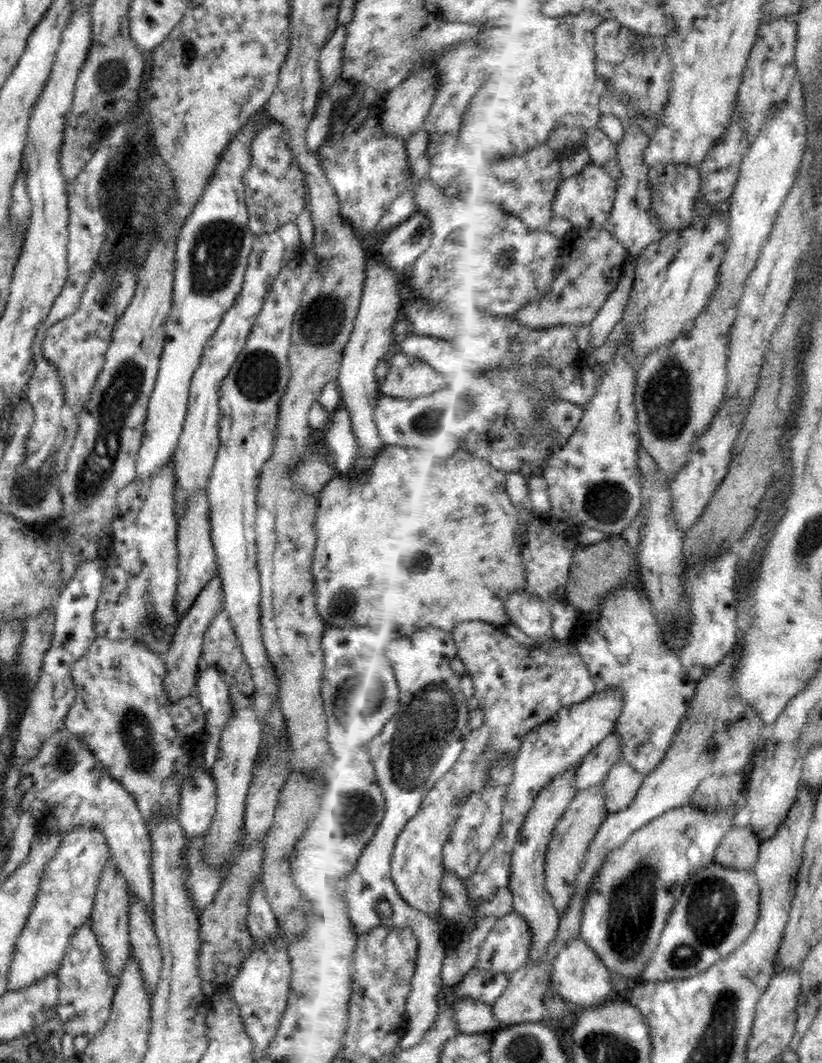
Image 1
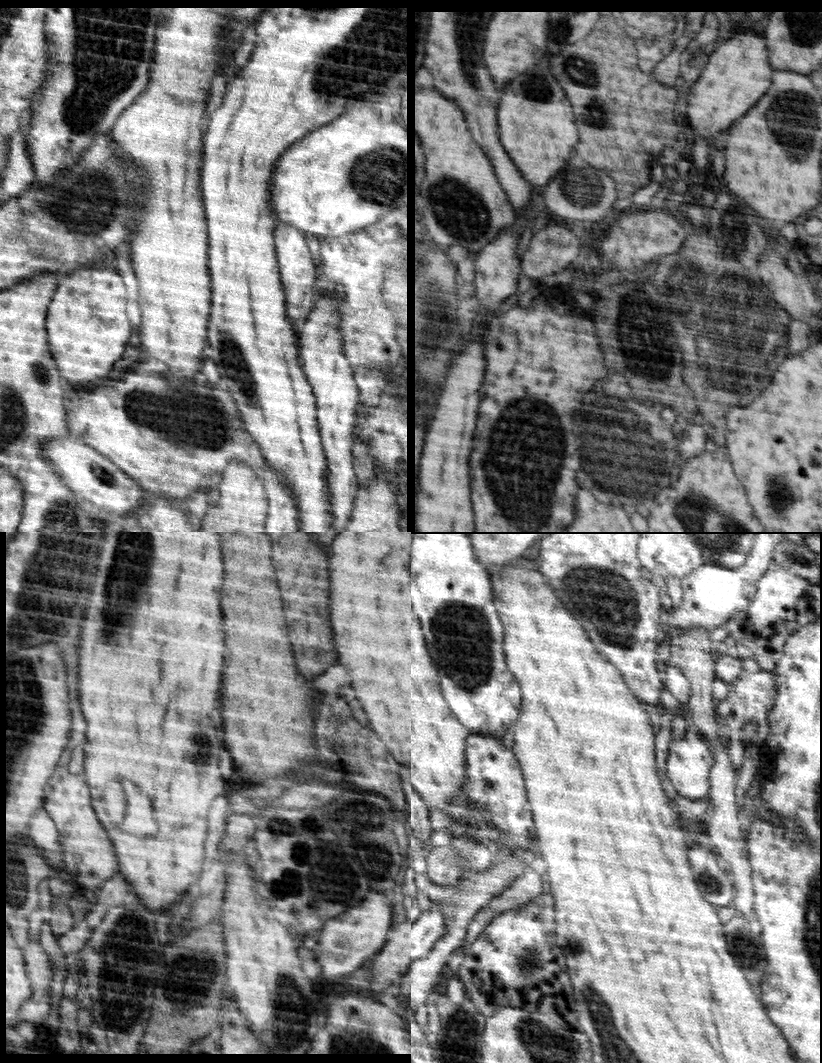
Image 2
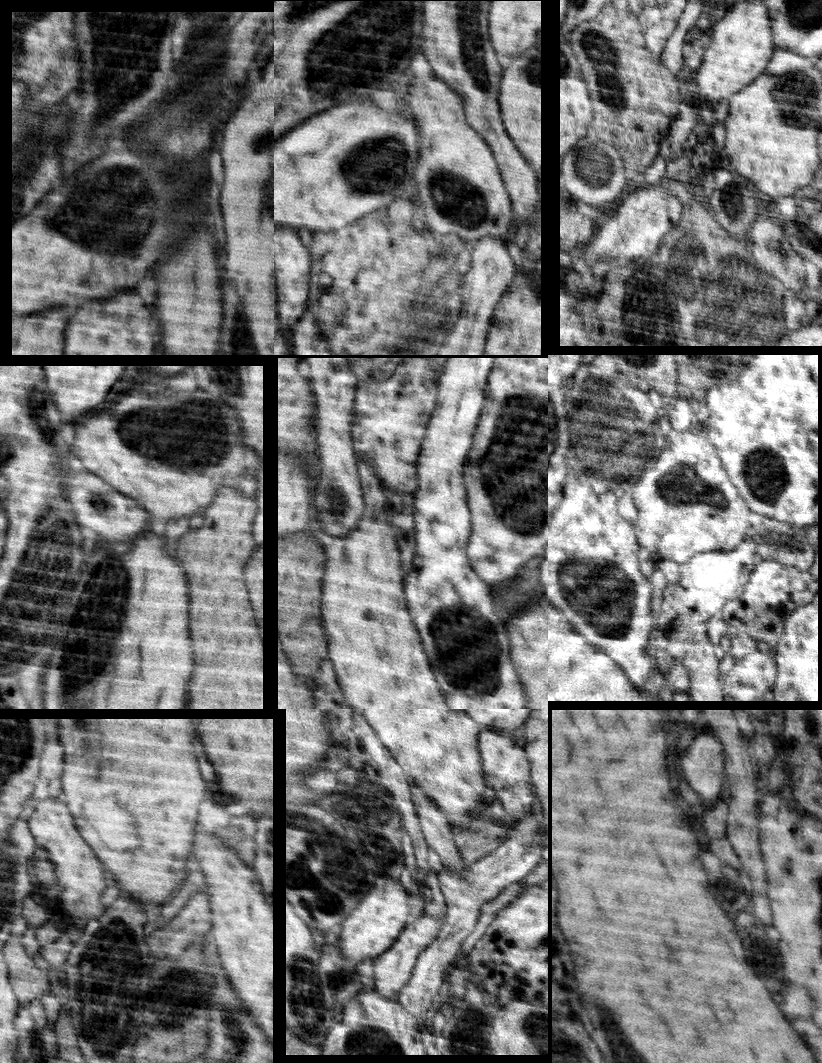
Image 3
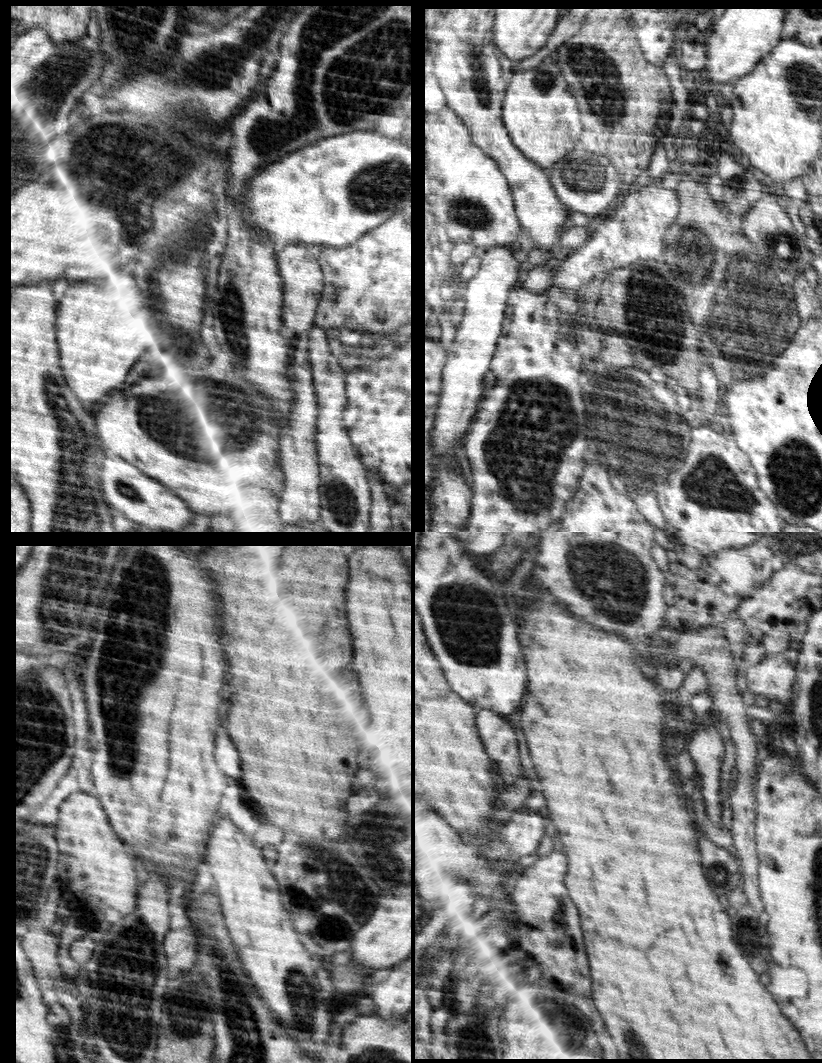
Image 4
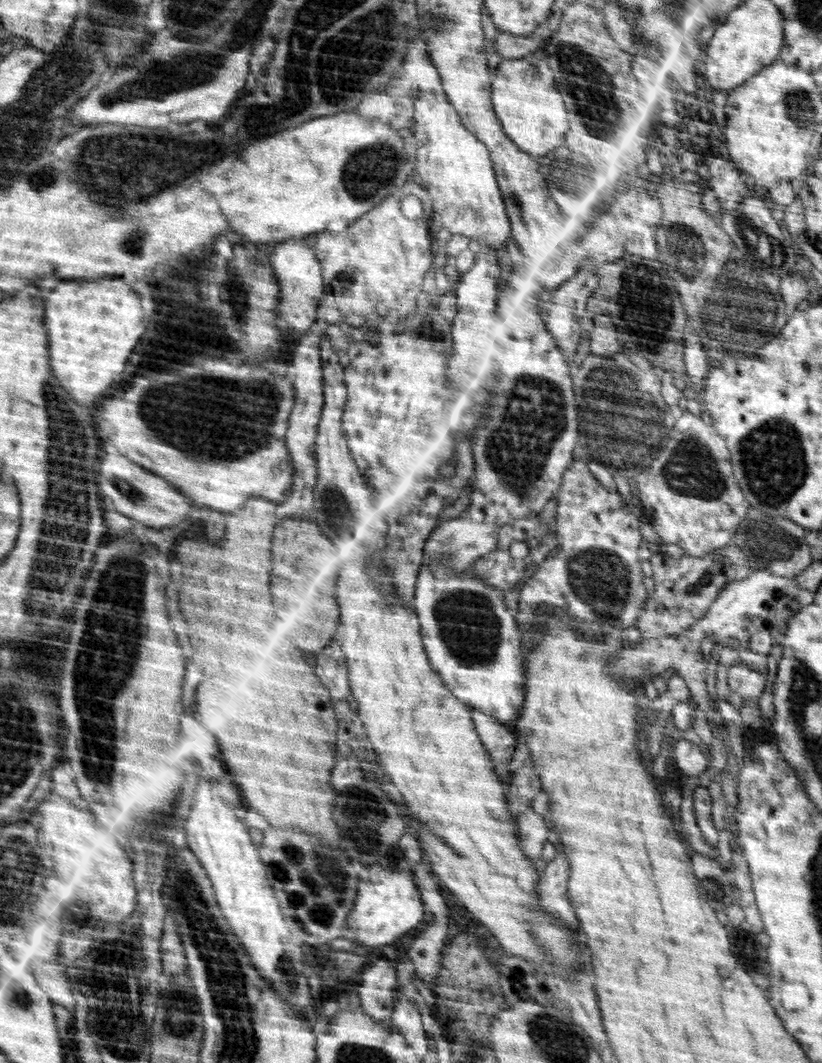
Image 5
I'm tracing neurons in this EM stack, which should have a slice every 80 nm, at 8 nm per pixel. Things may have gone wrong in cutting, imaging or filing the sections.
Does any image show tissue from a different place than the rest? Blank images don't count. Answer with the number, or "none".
1

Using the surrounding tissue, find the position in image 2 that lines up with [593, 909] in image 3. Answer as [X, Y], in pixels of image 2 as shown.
[588, 904]

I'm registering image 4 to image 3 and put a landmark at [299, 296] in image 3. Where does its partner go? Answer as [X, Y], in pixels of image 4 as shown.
[310, 303]

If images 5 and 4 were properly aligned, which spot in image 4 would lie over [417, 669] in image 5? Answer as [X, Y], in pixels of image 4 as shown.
[419, 666]

